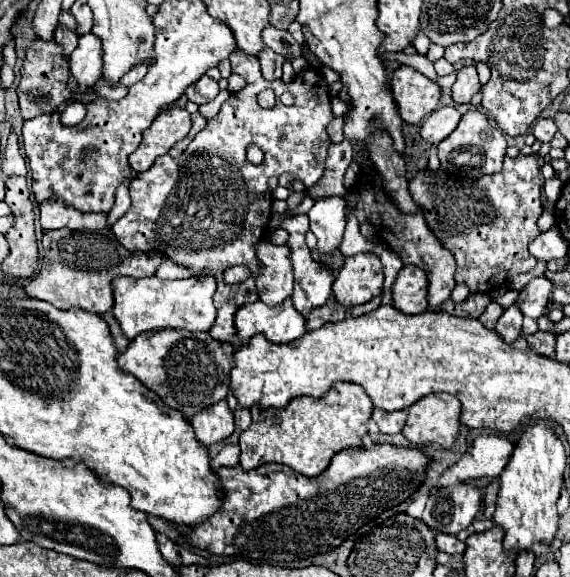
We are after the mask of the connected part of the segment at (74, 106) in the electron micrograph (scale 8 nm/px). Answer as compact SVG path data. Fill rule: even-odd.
M69 74L71 100L67 102L67 106L65 106L63 112L61 112L61 122L63 122L65 126L75 126L75 124L79 124L79 122L85 118L85 106L83 106L83 102L81 102L81 98L77 96L77 90L79 90L79 88L75 88L75 86L79 86L79 82L75 82L73 76Z

